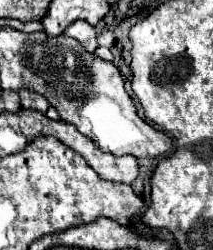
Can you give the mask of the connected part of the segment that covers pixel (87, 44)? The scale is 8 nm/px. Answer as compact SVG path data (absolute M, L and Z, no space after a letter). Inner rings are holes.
M76 21L76 23L72 23L64 33L66 33L68 37L78 39L78 41L84 45L84 49L90 51L90 53L94 53L96 47L98 47L96 29L90 27L90 23L86 23L86 21Z

